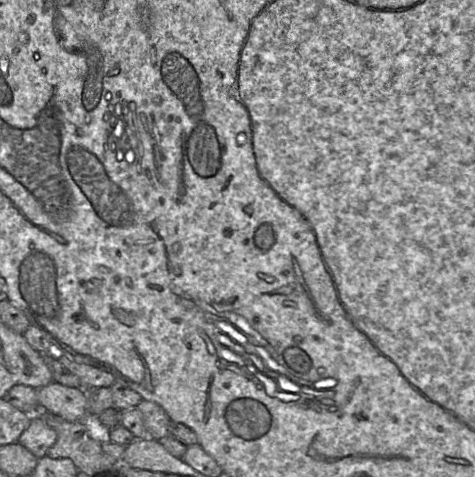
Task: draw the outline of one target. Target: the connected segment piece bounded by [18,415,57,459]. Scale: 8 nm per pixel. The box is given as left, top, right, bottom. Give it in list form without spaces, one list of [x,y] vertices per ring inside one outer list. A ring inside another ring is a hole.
[[[32,415],[29,426],[22,432],[18,443],[33,453],[38,459],[46,456],[48,449],[57,440],[56,431],[43,417]]]

